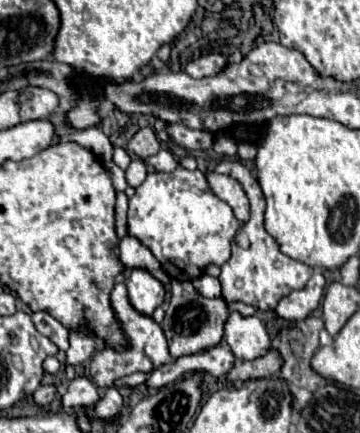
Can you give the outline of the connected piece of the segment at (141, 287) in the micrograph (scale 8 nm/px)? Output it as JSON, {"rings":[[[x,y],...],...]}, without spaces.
{"rings":[[[143,268],[131,270],[125,286],[129,290],[129,300],[133,308],[145,316],[151,316],[153,310],[163,304],[165,288],[157,278],[151,276],[149,270],[143,270]]]}

